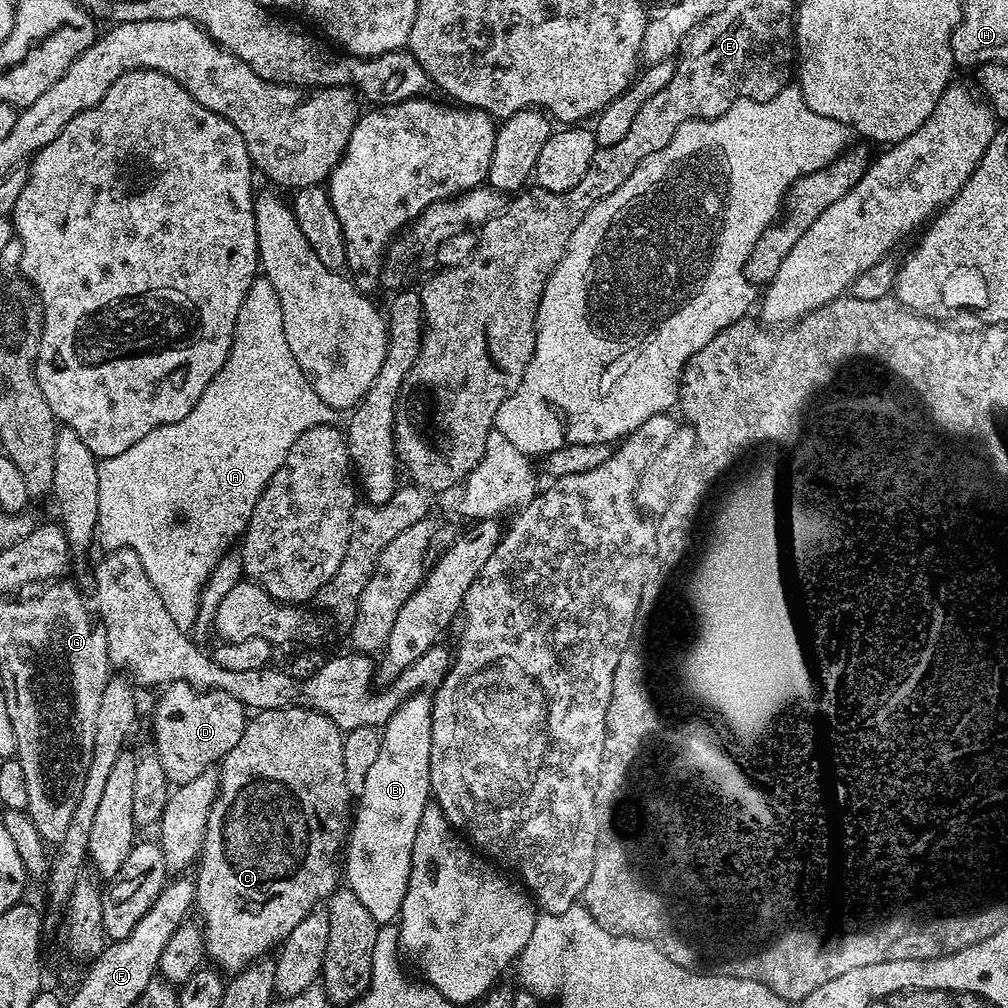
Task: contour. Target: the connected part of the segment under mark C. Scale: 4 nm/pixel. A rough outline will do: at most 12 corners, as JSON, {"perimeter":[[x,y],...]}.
{"perimeter":[[260,710],[194,872],[207,959],[267,957],[342,880],[344,732]]}

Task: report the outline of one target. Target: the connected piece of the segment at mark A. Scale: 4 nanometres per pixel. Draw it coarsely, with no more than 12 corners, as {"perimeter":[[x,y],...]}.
{"perimeter":[[257,279],[194,410],[99,461],[99,543],[178,630],[336,424]]}

